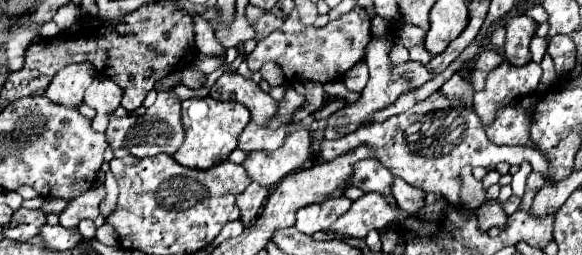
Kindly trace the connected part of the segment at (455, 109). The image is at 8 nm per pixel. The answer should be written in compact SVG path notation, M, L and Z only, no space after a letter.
M432 93L428 99L416 103L402 115L394 115L382 123L368 123L366 127L360 127L356 133L350 133L338 141L324 139L320 143L318 157L322 161L330 161L336 155L340 157L362 143L368 143L374 149L376 159L384 163L384 167L392 175L402 177L406 183L418 189L442 193L446 199L450 199L452 205L460 203L460 171L466 165L494 169L502 161L510 165L528 161L534 171L542 173L548 179L548 163L544 161L544 157L540 157L540 153L536 153L532 147L494 145L492 141L488 141L484 127L480 125L480 117L474 111L466 109L460 101L448 101L438 93Z

